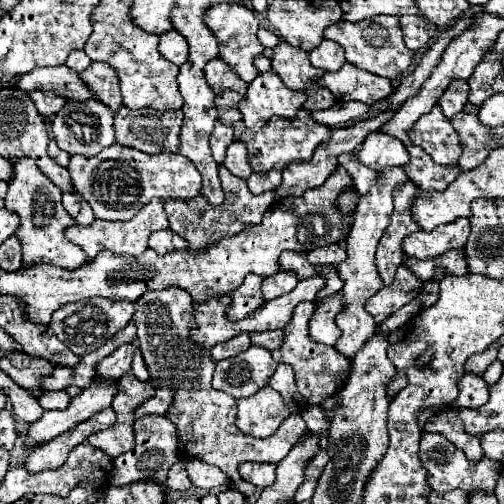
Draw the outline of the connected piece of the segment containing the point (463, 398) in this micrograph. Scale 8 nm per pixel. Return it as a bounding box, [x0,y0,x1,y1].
[453,374,489,408]

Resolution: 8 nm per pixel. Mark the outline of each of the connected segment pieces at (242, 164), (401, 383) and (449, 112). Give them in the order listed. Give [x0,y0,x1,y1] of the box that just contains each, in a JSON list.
[[223,140,251,178],[387,372,407,398],[439,80,467,118]]

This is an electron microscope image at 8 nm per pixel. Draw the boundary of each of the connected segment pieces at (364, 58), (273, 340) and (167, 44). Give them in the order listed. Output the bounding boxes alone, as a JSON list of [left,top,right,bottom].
[[325,16,413,78],[251,330,283,350],[157,30,189,66]]

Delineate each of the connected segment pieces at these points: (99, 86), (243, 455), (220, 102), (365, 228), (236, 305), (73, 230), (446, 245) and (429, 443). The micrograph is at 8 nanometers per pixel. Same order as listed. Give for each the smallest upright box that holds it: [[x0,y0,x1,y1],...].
[[81,62,123,112],[133,288,307,496],[215,92,243,126],[335,166,407,362],[227,276,265,320],[67,200,169,260],[401,218,471,260],[419,432,503,494]]

